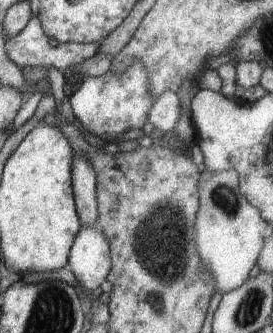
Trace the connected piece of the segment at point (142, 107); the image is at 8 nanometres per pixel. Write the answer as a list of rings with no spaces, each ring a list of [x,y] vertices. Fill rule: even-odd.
[[[135,61],[122,75],[114,75],[110,70],[98,77],[85,75],[81,86],[74,87],[69,94],[73,114],[96,136],[119,134],[143,127],[148,122],[148,110],[153,104],[148,90],[148,72]]]

